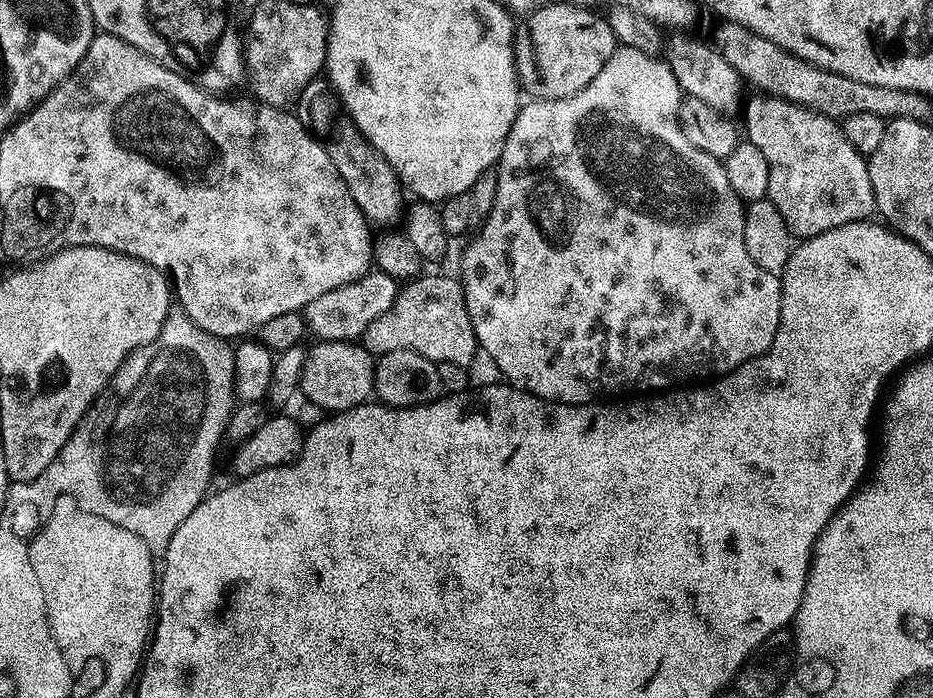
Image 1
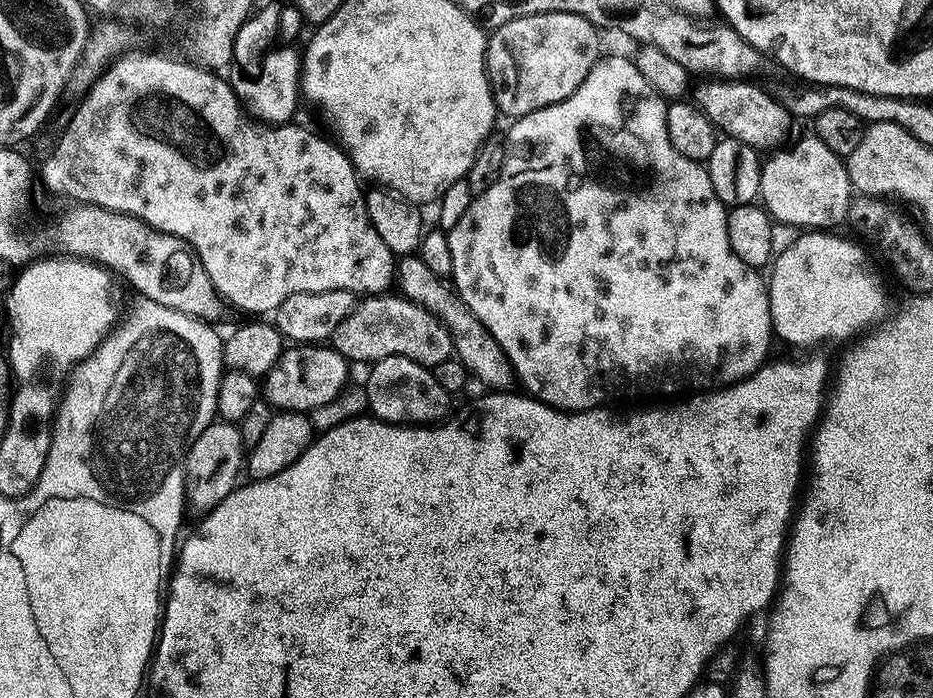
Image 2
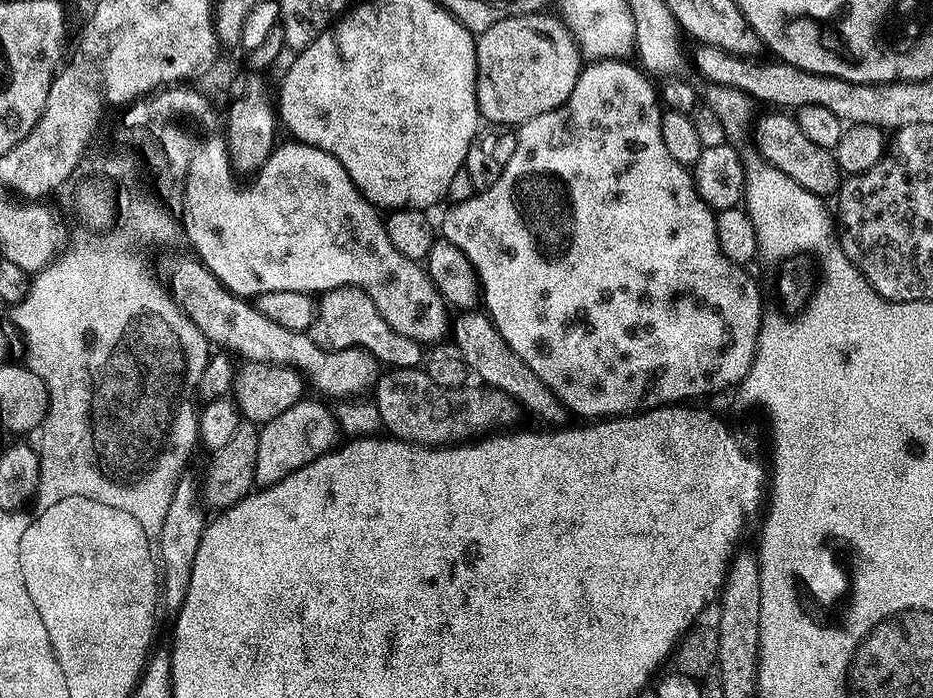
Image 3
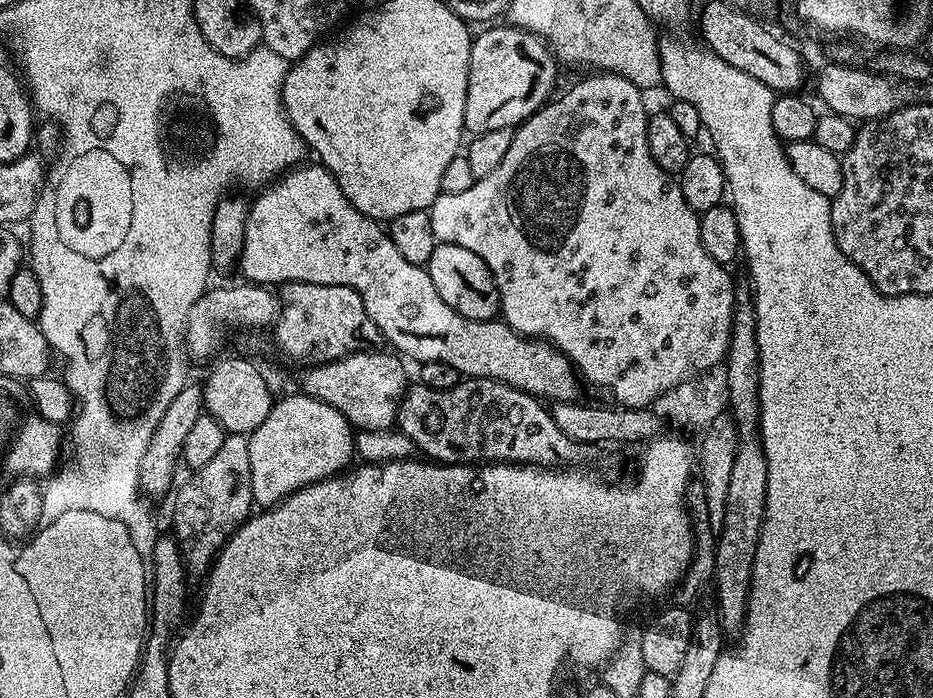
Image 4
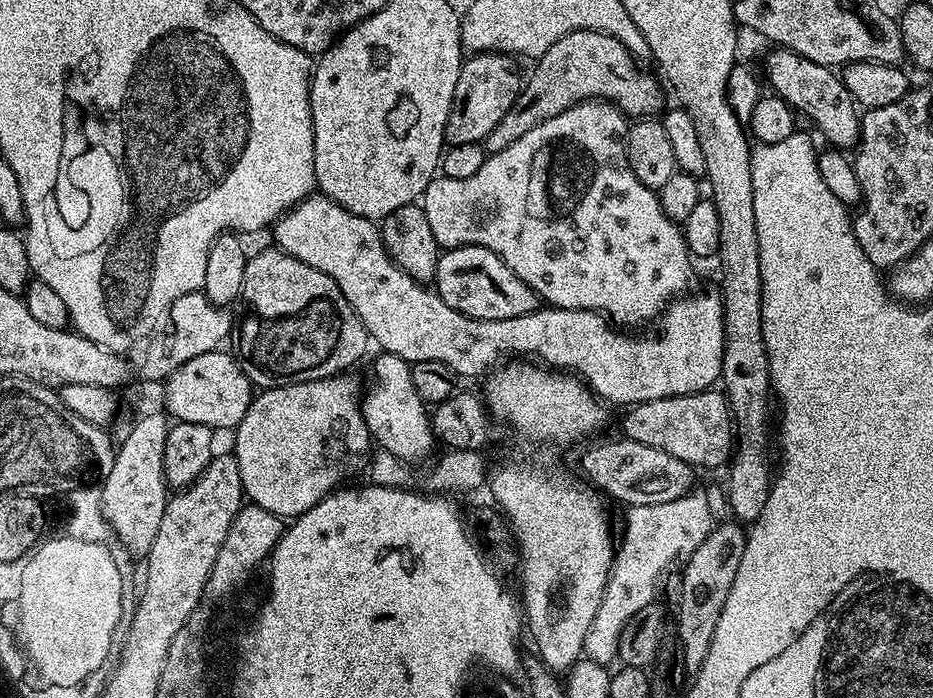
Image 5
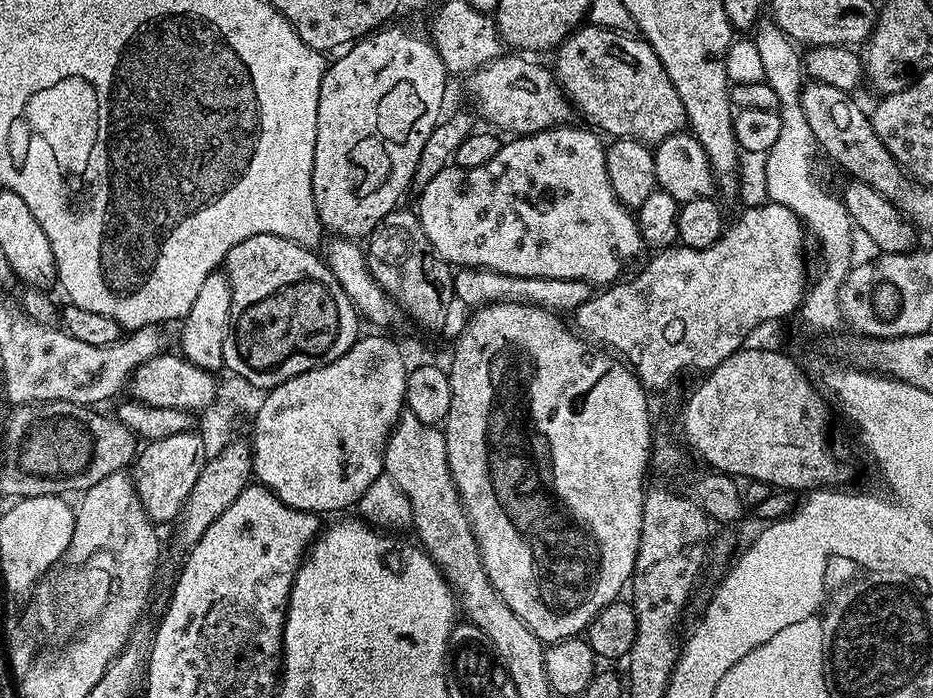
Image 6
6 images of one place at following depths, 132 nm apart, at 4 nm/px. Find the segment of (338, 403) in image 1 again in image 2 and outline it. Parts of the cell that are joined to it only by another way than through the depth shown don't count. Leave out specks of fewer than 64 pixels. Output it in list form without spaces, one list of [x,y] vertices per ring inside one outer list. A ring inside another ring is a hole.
[[[320,342],[297,343],[285,347],[279,362],[263,377],[262,392],[275,409],[312,414],[315,408],[323,410],[326,402],[334,402],[349,387],[348,367],[350,361],[336,348]]]

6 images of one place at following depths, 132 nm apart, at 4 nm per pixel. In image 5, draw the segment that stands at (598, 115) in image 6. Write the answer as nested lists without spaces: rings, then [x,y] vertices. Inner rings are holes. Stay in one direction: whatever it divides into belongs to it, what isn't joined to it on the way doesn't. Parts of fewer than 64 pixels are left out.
[[[594,29],[574,30],[564,38],[559,38],[535,61],[534,66],[536,69],[521,87],[520,96],[510,110],[506,110],[502,122],[498,122],[498,126],[494,126],[494,130],[490,130],[482,142],[485,153],[506,150],[510,142],[518,142],[518,138],[534,130],[534,126],[542,126],[542,122],[570,110],[584,100],[606,100],[615,104],[629,118],[652,118],[665,107],[665,89],[661,81],[655,75],[647,76],[627,47],[610,33],[596,32]]]

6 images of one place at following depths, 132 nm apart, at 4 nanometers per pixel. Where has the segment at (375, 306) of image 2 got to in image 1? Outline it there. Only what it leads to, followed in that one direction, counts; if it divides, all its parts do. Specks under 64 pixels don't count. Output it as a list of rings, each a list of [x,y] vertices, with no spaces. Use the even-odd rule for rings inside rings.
[[[455,275],[423,276],[413,279],[406,289],[403,287],[397,293],[395,306],[370,324],[362,343],[373,354],[414,350],[414,354],[422,354],[422,358],[436,364],[458,362],[458,366],[468,368],[478,345],[466,306],[464,285]]]

